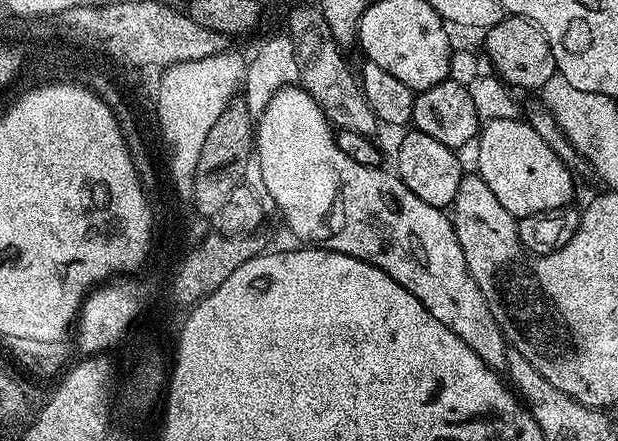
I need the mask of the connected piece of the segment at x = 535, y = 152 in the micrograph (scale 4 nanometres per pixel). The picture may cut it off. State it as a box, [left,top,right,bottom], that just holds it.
[475,119,574,218]

